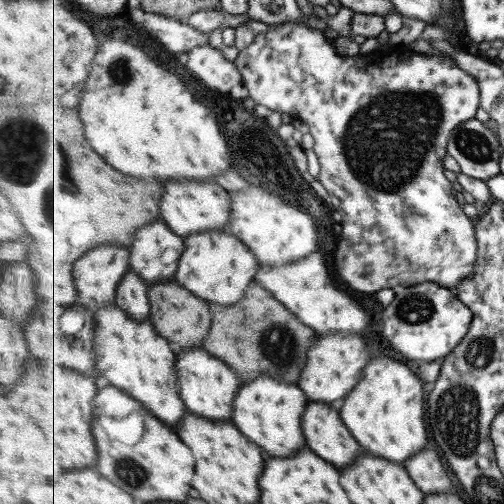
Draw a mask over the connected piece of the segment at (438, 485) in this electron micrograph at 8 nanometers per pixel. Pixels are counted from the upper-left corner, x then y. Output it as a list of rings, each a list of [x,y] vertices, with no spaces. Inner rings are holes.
[[[435,450],[421,452],[407,464],[408,472],[411,472],[413,480],[423,488],[427,494],[447,494],[453,492],[453,480],[441,460],[441,456]]]

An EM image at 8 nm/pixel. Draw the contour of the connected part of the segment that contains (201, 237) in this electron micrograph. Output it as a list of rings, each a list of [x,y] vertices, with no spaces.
[[[207,230],[199,233],[185,239],[185,252],[179,260],[175,280],[209,303],[217,302],[223,306],[237,304],[245,297],[251,282],[256,281],[260,268],[258,257],[229,230]]]

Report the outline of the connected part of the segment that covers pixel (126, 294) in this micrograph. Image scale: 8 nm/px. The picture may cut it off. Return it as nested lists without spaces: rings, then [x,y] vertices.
[[[133,270],[127,272],[119,284],[115,302],[133,318],[148,320],[151,316],[151,301],[148,294],[149,285]]]

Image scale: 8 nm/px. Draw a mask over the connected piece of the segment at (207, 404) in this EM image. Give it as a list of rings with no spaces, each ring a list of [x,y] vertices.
[[[204,347],[177,352],[179,393],[191,412],[209,420],[231,420],[235,396],[243,384],[242,377],[219,357],[211,355]]]

